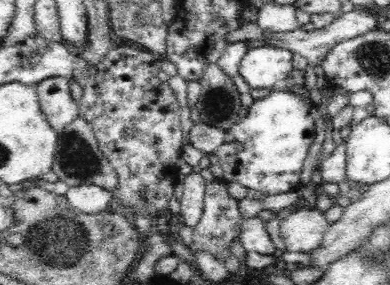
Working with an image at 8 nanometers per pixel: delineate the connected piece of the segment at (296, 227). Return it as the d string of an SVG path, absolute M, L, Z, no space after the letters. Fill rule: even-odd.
M297 209L288 217L276 222L286 251L309 253L317 248L325 231L330 227L325 213L318 209Z

